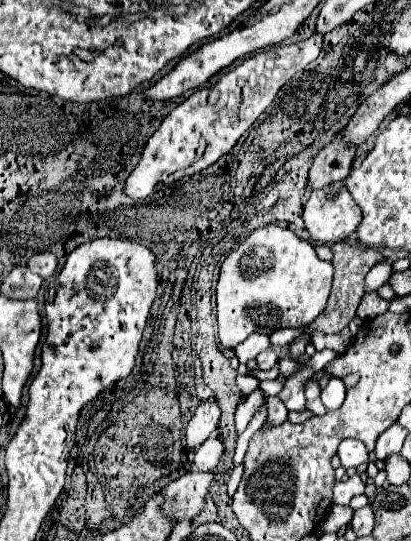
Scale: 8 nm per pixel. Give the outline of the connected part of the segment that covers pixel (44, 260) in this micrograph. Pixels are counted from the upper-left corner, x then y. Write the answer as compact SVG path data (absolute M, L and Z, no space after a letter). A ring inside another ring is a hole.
M43 251L43 253L33 255L33 257L27 261L27 267L29 267L33 273L41 275L43 279L47 279L47 277L51 277L51 275L55 273L55 269L57 269L57 257L55 257L53 253L49 253L49 251Z

